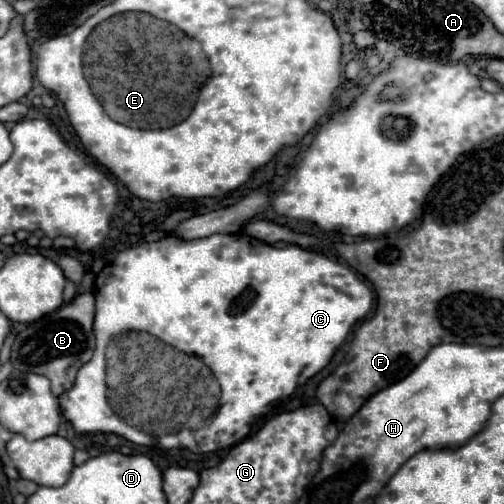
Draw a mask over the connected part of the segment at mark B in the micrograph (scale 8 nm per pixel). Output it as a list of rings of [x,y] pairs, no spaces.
[[[91,293],[75,295],[67,305],[57,311],[29,323],[23,331],[17,333],[11,347],[11,363],[27,373],[45,375],[51,381],[53,393],[59,397],[71,387],[75,373],[93,357],[95,337],[93,337],[93,313],[95,299]]]

